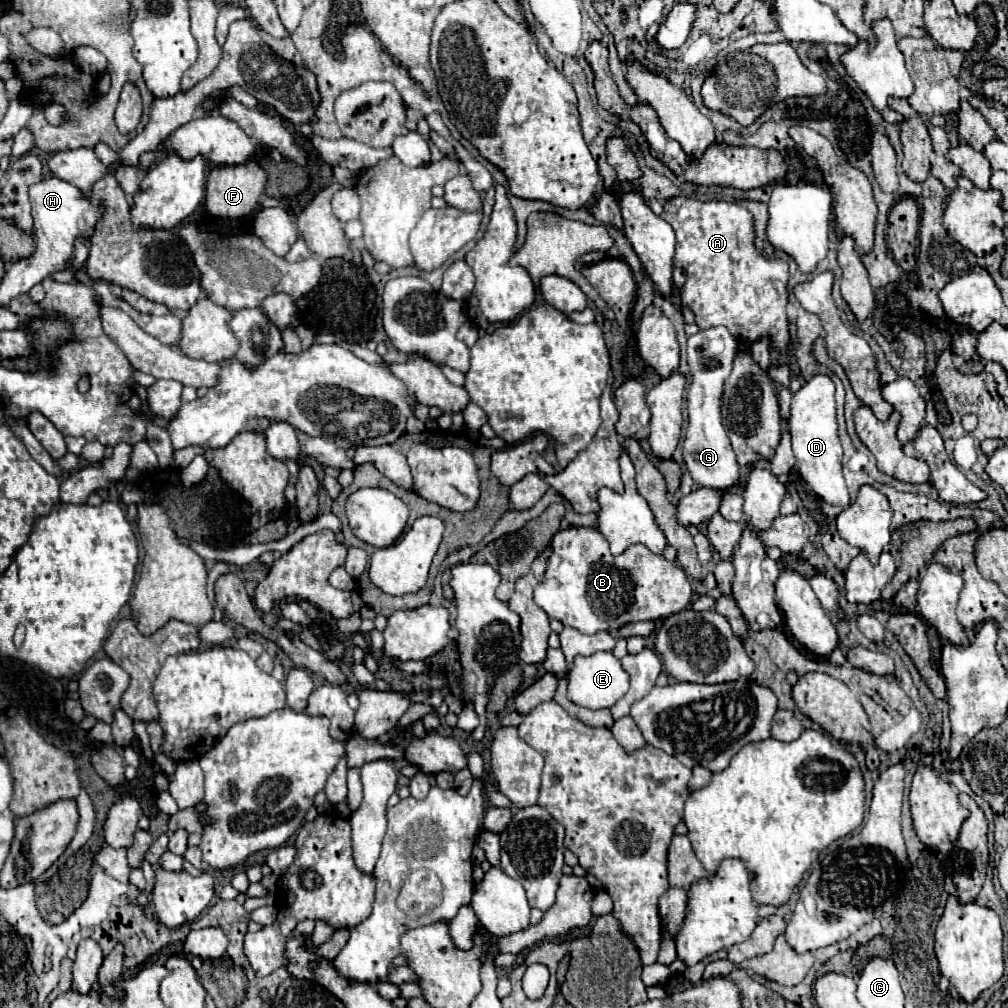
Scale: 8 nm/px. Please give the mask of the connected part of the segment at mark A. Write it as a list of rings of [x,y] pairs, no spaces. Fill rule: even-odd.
[[[672,197],[664,203],[664,211],[660,215],[668,221],[676,233],[676,253],[674,265],[686,271],[686,283],[680,289],[682,303],[688,305],[700,329],[708,329],[714,325],[724,325],[734,339],[738,341],[758,341],[762,337],[772,339],[772,347],[788,345],[788,263],[782,259],[774,259],[758,251],[754,245],[754,217],[752,213],[734,201],[706,201],[700,203],[690,197]]]

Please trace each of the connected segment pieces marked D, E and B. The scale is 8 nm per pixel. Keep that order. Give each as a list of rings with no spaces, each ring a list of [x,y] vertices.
[[[814,375],[800,391],[794,393],[790,405],[792,449],[798,461],[798,471],[810,489],[830,505],[848,507],[850,493],[842,473],[842,443],[838,437],[834,381],[828,375]]]
[[[608,651],[578,657],[574,659],[574,665],[568,671],[568,699],[578,707],[610,709],[618,699],[626,695],[628,687],[630,687],[630,675],[622,669],[620,661]]]
[[[566,527],[552,537],[552,555],[542,583],[534,589],[534,603],[550,619],[558,619],[580,633],[608,631],[616,635],[628,623],[664,619],[690,609],[692,581],[678,563],[666,561],[648,547],[630,547],[622,555],[612,555],[598,529]]]

